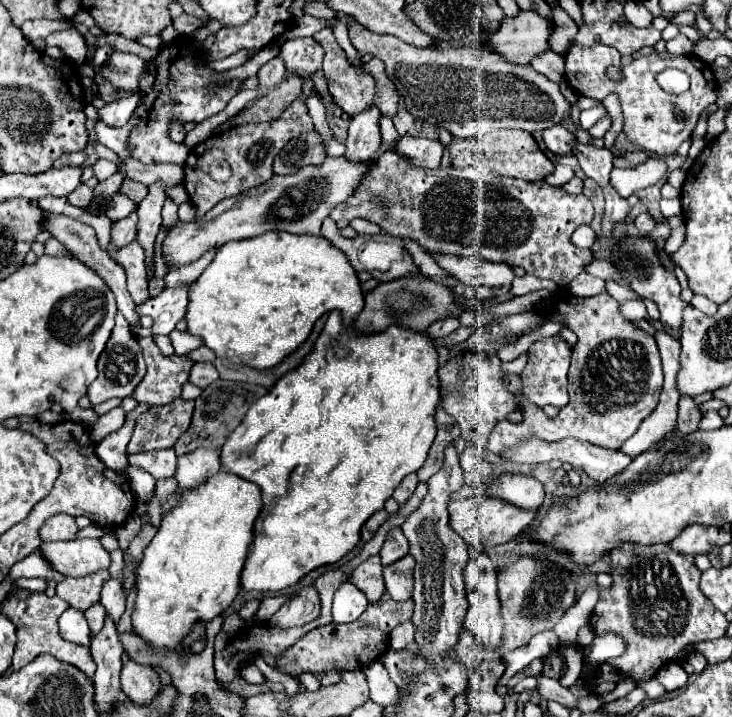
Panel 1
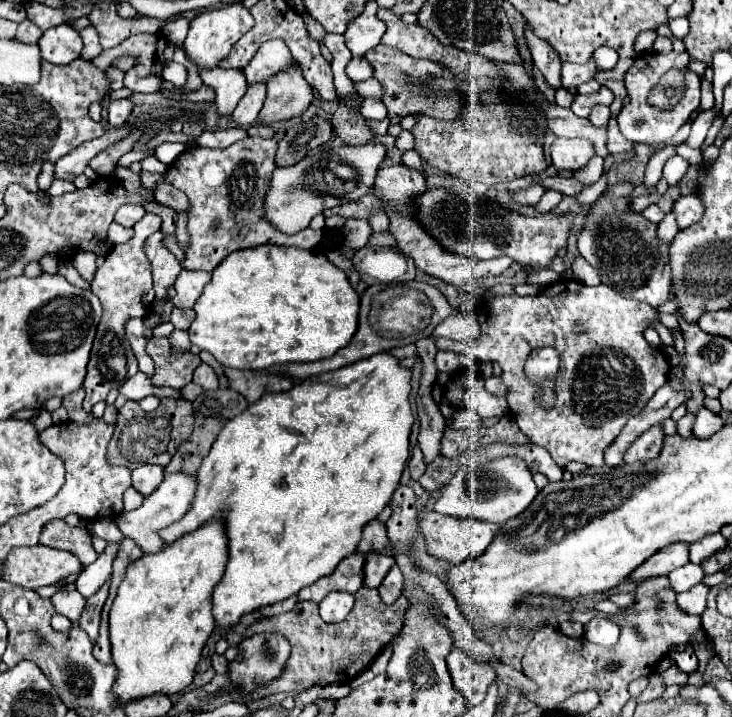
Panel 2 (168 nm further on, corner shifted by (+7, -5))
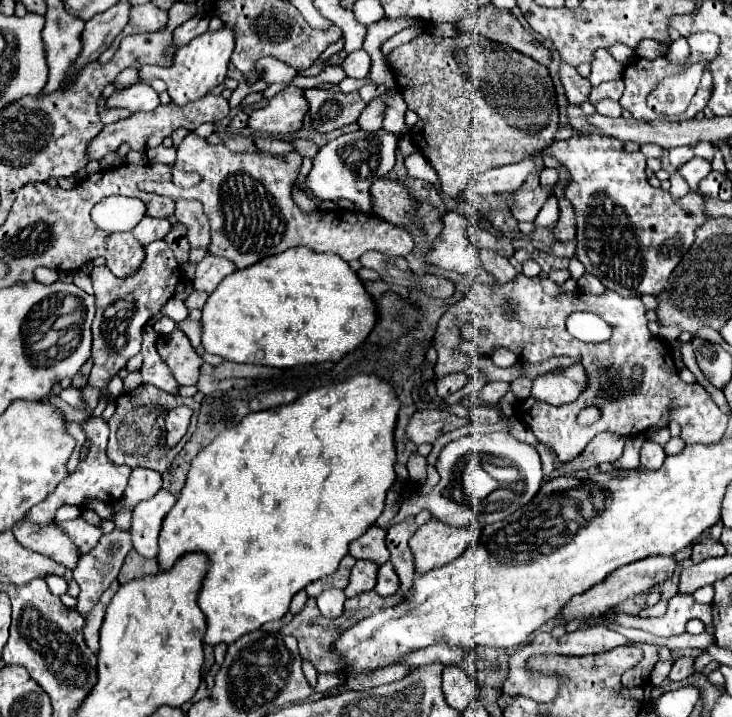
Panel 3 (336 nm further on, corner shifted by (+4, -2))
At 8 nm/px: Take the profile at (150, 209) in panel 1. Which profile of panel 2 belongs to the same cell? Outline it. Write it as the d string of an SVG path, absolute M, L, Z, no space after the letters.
M145 214L135 226L133 226L133 238L125 244L115 244L113 250L105 256L105 262L101 268L97 268L97 274L91 282L91 290L95 296L99 296L103 304L103 318L97 328L97 336L91 350L91 360L87 364L87 378L83 382L83 388L87 392L83 400L85 412L91 412L93 404L107 398L107 394L115 388L119 388L125 380L135 376L139 372L137 358L125 338L125 322L133 316L141 318L143 308L149 308L155 292L153 292L153 278L151 278L151 266L143 252L143 242L161 228L161 218L155 214Z

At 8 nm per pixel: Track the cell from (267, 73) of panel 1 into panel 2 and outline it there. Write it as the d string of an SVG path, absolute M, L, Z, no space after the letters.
M263 82L251 84L245 96L239 100L233 112L233 120L241 126L251 126L263 108L263 100L265 100L265 84Z

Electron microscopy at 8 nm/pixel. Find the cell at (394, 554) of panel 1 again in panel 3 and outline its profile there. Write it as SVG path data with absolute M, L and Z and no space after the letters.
M358 561L352 569L350 583L344 587L344 595L350 599L350 597L356 597L364 591L372 591L376 585L376 571L378 571L376 563Z

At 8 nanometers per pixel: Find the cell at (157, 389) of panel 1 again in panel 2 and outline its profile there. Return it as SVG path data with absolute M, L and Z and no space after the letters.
M151 338L147 342L147 354L155 362L155 374L151 378L155 386L183 388L191 382L195 368L201 364L201 358L191 352L173 356L169 350L169 338Z

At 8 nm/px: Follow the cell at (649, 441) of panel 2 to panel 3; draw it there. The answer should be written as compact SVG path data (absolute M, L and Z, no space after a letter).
M646 441L640 449L640 467L646 469L646 471L656 471L662 467L666 459L666 453L664 449L658 445L658 443L652 443L652 441Z

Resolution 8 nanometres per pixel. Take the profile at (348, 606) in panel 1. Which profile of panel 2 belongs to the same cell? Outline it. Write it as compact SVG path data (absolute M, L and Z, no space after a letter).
M329 592L319 604L319 616L329 624L343 622L347 618L347 614L353 610L353 606L355 606L353 594Z

